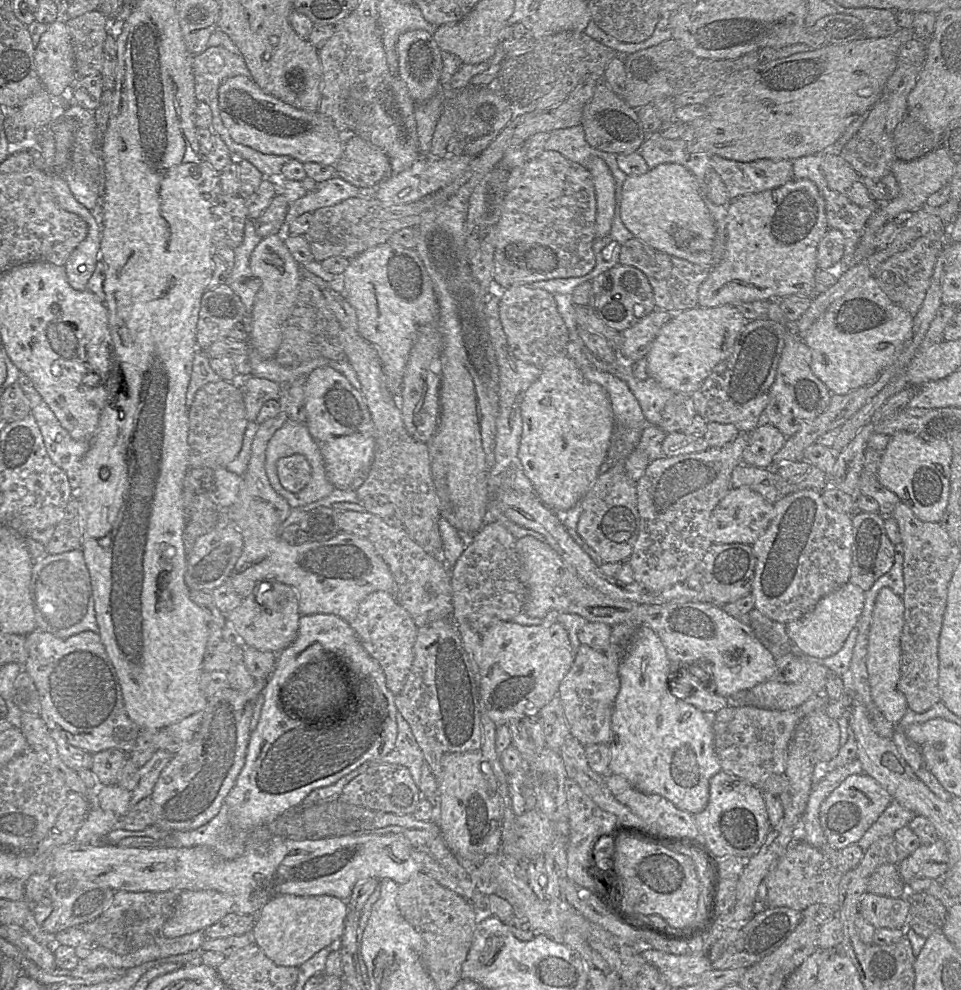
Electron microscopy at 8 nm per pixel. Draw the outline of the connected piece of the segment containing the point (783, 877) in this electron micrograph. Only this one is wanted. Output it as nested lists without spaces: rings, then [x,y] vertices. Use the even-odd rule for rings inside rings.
[[[793,839],[765,878],[768,895],[766,906],[786,906],[803,911],[812,904],[824,903],[836,908],[838,915],[839,884],[842,876],[820,849],[803,839]]]

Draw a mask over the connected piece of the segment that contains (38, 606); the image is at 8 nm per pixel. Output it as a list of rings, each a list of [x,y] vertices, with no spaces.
[[[81,550],[46,555],[34,562],[30,597],[38,629],[61,639],[85,631],[98,633],[90,576]]]

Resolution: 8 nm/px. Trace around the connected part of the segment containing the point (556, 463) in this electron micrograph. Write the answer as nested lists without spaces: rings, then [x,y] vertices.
[[[567,354],[550,357],[541,366],[539,377],[529,386],[521,401],[522,435],[518,457],[534,492],[548,507],[564,512],[577,503],[601,474],[616,424],[611,401],[605,389],[582,375]]]

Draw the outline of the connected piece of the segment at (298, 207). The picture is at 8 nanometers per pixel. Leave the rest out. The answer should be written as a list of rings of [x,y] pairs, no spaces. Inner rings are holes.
[[[334,174],[332,178],[324,182],[317,183],[316,187],[312,191],[307,192],[302,198],[292,203],[288,203],[288,211],[284,223],[284,233],[285,228],[289,225],[289,223],[304,213],[313,213],[317,209],[332,206],[350,198],[373,198],[374,191],[375,187],[359,188],[346,182],[338,175]]]

